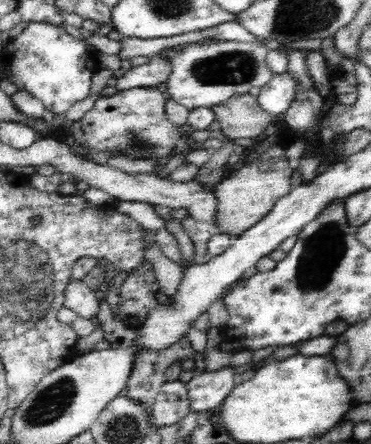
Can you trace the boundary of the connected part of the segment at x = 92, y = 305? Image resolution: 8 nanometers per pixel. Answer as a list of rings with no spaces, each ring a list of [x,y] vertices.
[[[69,278],[65,288],[63,306],[74,310],[80,318],[92,320],[99,311],[99,301],[96,299],[95,291],[92,291],[84,281]]]

